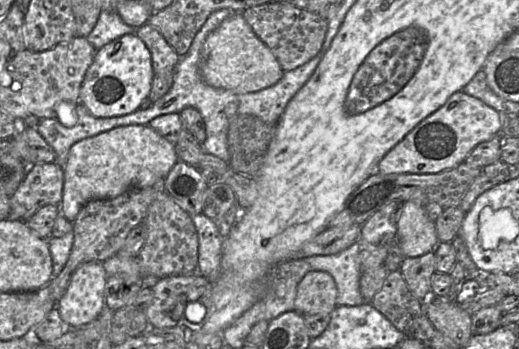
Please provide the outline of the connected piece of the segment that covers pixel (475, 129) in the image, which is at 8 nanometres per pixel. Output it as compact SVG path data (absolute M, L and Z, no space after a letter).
M463 91L453 93L434 113L423 119L406 136L392 147L377 163L376 171L382 174L434 174L452 169L464 162L469 153L480 143L501 134L502 113L480 99Z

